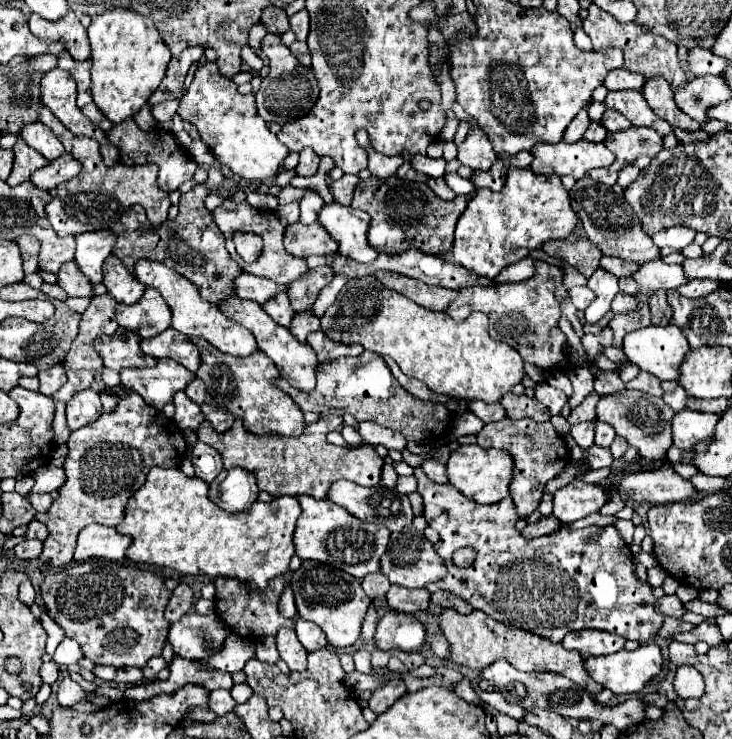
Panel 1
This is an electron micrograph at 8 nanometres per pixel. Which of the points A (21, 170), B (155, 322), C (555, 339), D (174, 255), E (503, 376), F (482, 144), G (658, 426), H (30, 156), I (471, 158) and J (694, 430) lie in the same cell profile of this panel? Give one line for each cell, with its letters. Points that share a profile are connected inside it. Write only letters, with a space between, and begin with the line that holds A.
A H
B
C
D
E
F I
G
J

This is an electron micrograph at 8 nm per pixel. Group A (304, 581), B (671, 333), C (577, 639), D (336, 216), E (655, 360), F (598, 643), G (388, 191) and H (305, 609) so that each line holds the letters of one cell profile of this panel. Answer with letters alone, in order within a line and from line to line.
A H
B E
C F
D
G

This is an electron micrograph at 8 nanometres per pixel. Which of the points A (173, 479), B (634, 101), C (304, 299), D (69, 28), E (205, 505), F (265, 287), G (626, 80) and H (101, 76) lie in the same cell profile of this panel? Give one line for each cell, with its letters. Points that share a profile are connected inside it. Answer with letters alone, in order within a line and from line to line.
A E
B
C
D
F
G
H

